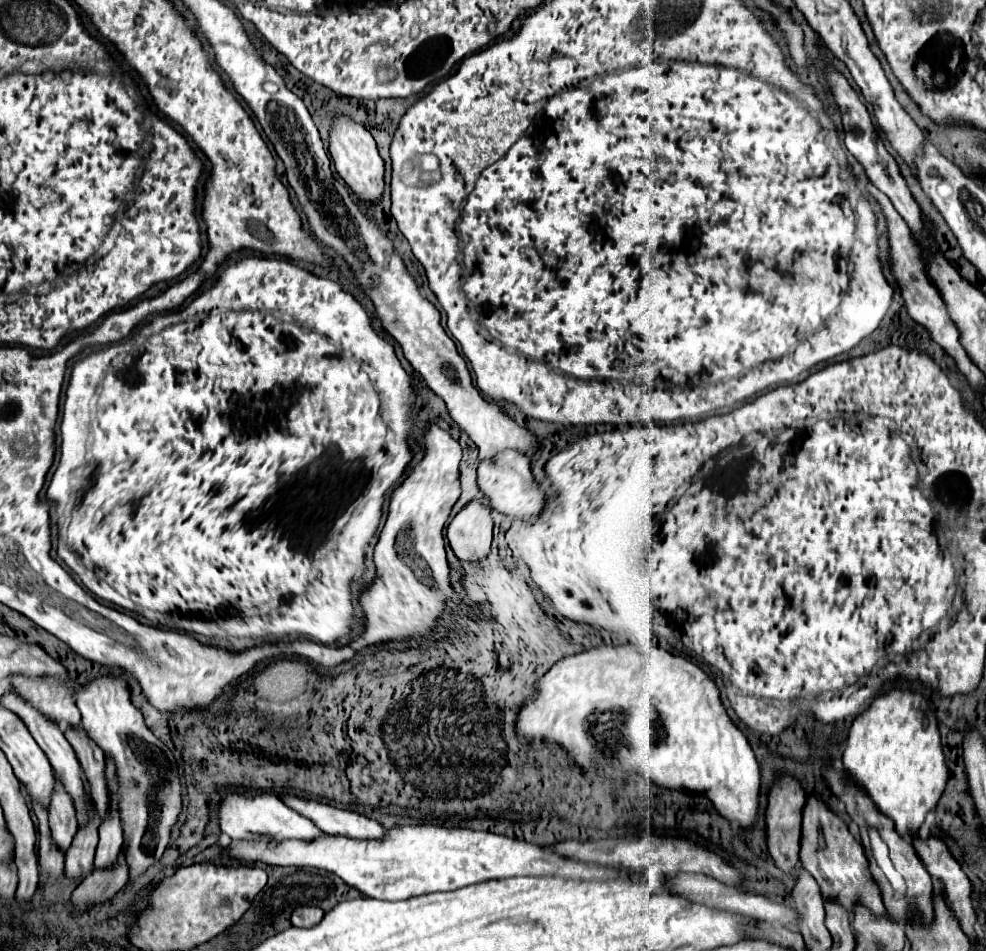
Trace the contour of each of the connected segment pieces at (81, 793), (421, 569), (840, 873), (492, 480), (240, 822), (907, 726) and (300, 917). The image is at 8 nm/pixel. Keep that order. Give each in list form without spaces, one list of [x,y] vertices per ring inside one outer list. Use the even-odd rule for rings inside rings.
[[[8,695],[8,699],[4,699],[2,707],[14,711],[14,713],[24,721],[24,725],[28,727],[30,735],[34,737],[34,741],[36,741],[36,743],[40,745],[40,749],[46,753],[46,757],[48,757],[48,761],[50,761],[50,765],[52,765],[52,769],[54,769],[54,773],[56,773],[56,779],[64,785],[66,793],[72,797],[74,807],[76,807],[78,825],[86,825],[86,823],[90,821],[90,819],[88,819],[88,815],[90,815],[90,803],[88,803],[88,795],[86,795],[86,791],[84,791],[84,781],[82,781],[82,775],[80,775],[80,773],[82,773],[82,771],[80,771],[80,763],[78,763],[78,759],[76,759],[76,755],[74,755],[74,749],[72,749],[70,743],[66,741],[64,733],[62,733],[58,727],[54,727],[54,723],[48,723],[48,719],[44,719],[38,711],[32,711],[32,707],[28,707],[28,703],[16,699],[14,695]]]
[[[436,425],[426,431],[422,441],[426,443],[426,457],[392,493],[390,513],[374,549],[378,577],[360,597],[366,613],[366,629],[356,639],[356,653],[388,641],[426,637],[436,629],[436,621],[454,595],[442,531],[460,497],[458,465],[462,447]]]
[[[810,799],[804,807],[800,863],[820,885],[824,901],[840,903],[846,911],[854,911],[856,905],[862,905],[878,917],[886,913],[880,897],[880,887],[868,869],[868,859],[862,845],[850,835],[844,821],[816,799]]]
[[[514,449],[500,451],[494,457],[480,461],[476,473],[478,473],[478,487],[488,499],[490,509],[496,509],[504,515],[512,515],[518,519],[530,519],[542,511],[544,495],[530,473],[530,459],[526,455]]]
[[[262,793],[256,797],[248,795],[226,795],[220,803],[220,829],[232,839],[232,841],[258,841],[262,835],[268,841],[284,841],[284,839],[318,839],[324,837],[324,833],[304,815],[290,809],[284,801],[280,801],[276,795]]]
[[[894,689],[876,697],[872,705],[854,719],[842,759],[848,779],[872,799],[872,803],[882,815],[894,821],[894,827],[902,835],[902,839],[912,843],[926,815],[936,807],[948,779],[936,717],[930,713],[924,697],[920,693],[902,691],[902,689]]]
[[[298,907],[292,913],[292,925],[294,927],[314,927],[324,917],[324,911],[320,907]]]

